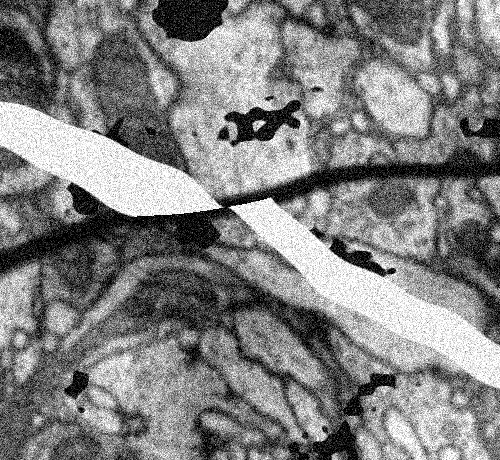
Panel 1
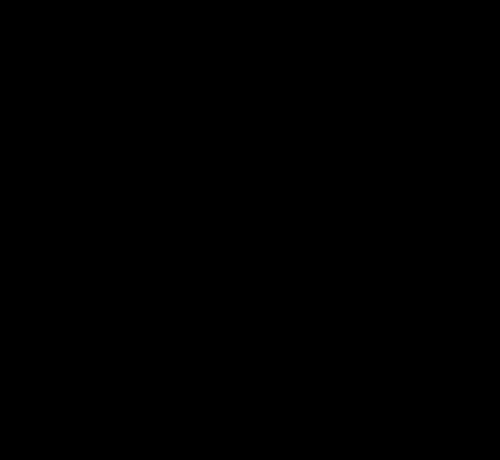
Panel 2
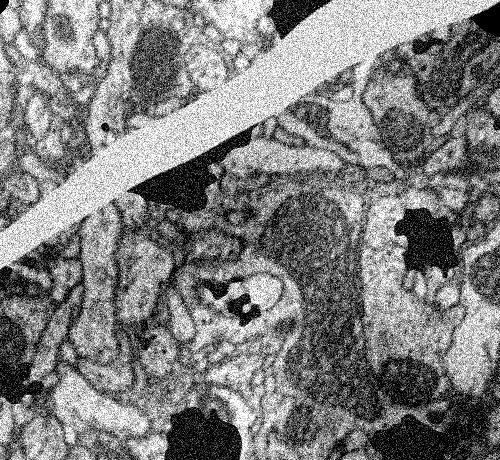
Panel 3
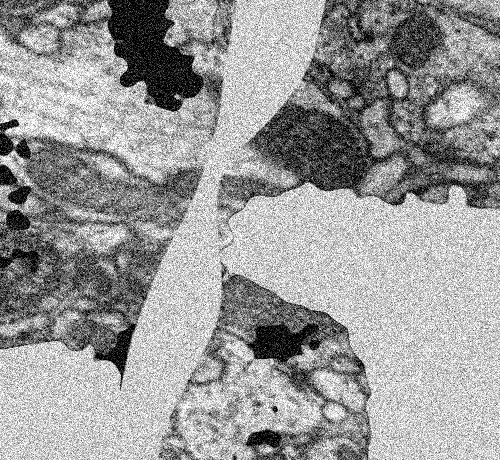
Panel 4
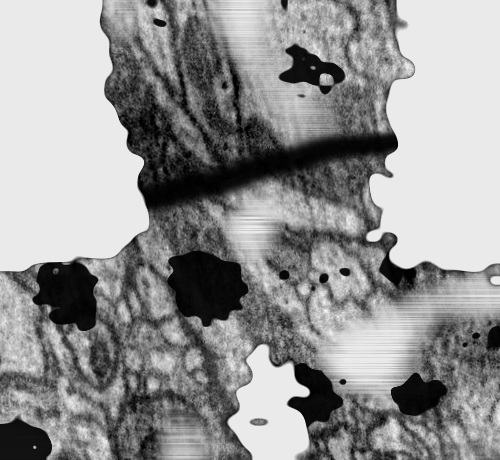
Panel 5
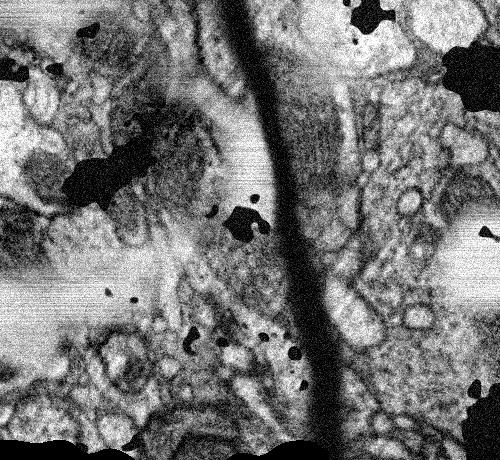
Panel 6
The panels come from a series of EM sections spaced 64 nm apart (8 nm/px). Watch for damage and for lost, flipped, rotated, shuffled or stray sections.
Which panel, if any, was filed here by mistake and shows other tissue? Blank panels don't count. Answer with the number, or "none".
3

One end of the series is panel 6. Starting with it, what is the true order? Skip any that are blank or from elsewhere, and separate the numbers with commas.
6, 5, 4, 1

